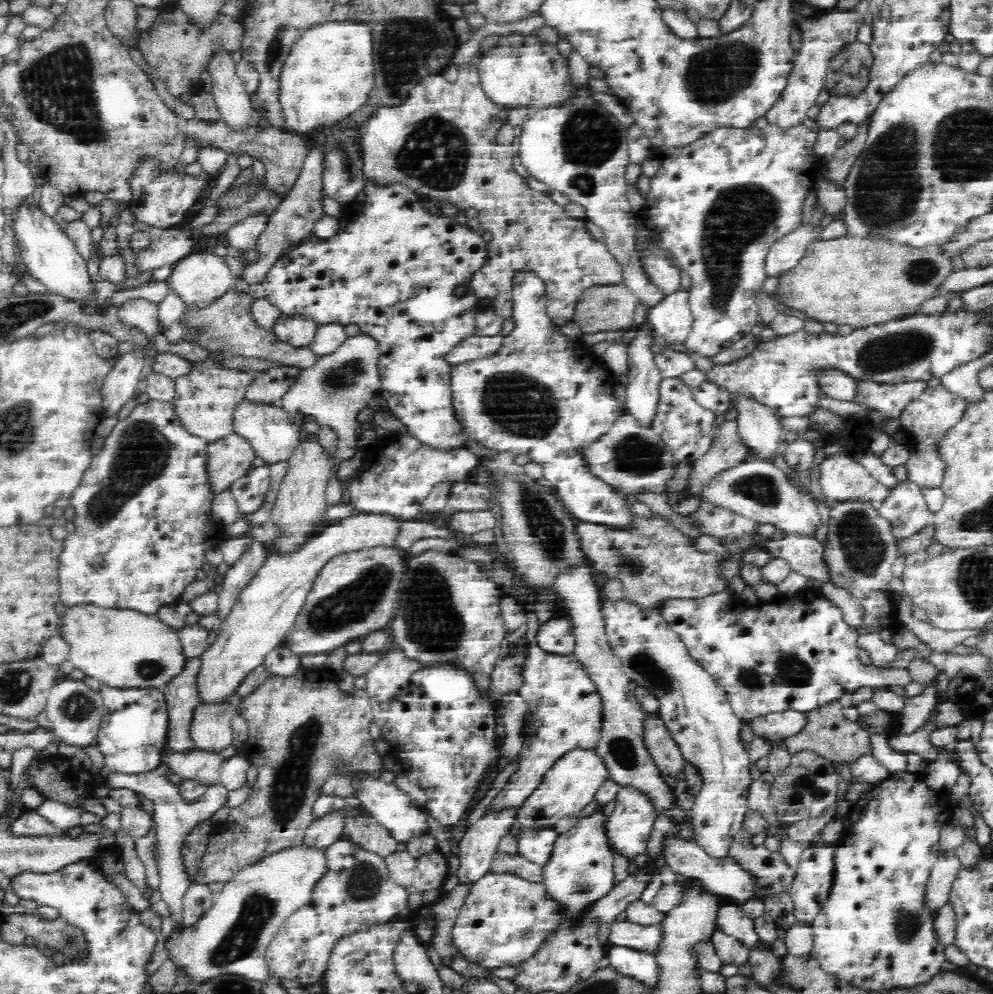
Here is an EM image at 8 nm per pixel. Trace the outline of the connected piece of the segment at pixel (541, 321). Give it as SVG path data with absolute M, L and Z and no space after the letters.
M519 271L513 276L512 280L512 297L513 297L513 319L514 329L506 337L502 348L498 353L488 358L478 358L476 360L464 362L462 364L451 366L450 368L450 391L452 391L452 407L453 414L457 422L462 425L462 430L470 440L475 440L478 444L491 448L496 453L512 453L515 457L520 454L530 456L532 462L542 465L543 478L546 478L552 484L552 491L555 493L557 499L563 504L564 509L577 522L589 522L591 525L602 526L620 526L627 527L633 518L632 508L626 504L624 496L616 493L615 490L601 478L591 473L587 465L586 450L594 441L602 437L610 430L616 420L620 418L623 412L620 410L620 405L614 395L612 395L612 388L615 384L613 375L605 368L601 357L593 354L589 347L584 346L578 341L572 341L565 337L560 332L560 327L555 327L547 316L547 302L545 295L544 282L529 271Z

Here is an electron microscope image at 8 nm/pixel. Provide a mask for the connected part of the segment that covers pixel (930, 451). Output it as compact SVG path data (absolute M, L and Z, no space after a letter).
M941 384L938 386L926 387L926 390L920 395L920 398L917 398L916 401L908 404L906 410L900 416L900 427L903 427L905 432L909 432L911 436L908 440L908 451L910 452L910 458L908 462L905 462L905 469L907 470L907 480L917 484L921 488L938 488L944 478L944 462L940 461L940 457L936 455L936 442L942 434L949 427L954 426L956 422L961 420L961 416L964 413L965 407L969 403L962 398L961 396L951 393L946 390Z

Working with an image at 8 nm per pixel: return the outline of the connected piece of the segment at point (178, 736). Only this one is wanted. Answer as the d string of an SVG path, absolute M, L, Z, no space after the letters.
M199 657L188 659L183 672L174 677L164 688L163 693L167 702L169 725L167 728L167 749L176 754L188 754L190 750L196 750L195 742L191 739L190 729L193 714L197 708L196 698L196 672L200 668Z

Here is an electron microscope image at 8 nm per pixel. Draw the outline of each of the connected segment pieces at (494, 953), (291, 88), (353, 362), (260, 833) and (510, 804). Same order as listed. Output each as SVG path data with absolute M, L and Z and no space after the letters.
M486 873L472 888L461 906L460 914L456 919L451 935L453 946L461 956L469 962L490 969L503 966L516 966L540 948L544 938L552 934L556 924L560 922L560 913L557 912L557 903L545 898L545 887L541 883L528 882L512 874Z
M330 20L308 29L292 45L281 70L279 101L281 116L284 117L281 129L287 133L308 134L318 126L347 120L353 112L356 112L368 100L375 84L372 48L373 38L368 24Z
M367 333L348 337L334 353L318 357L314 364L299 369L294 382L280 398L280 408L291 417L296 414L312 416L319 428L326 426L336 433L336 458L340 461L350 459L358 451L356 428L360 424L357 416L368 407L368 400L378 395L381 354L378 342Z
M300 665L288 677L271 674L262 686L242 699L238 713L248 725L248 742L245 743L250 744L249 760L258 770L258 777L249 797L231 810L225 822L214 827L195 876L197 884L226 883L244 867L255 865L268 855L302 846L306 830L314 821L312 804L319 798L324 780L334 775L334 759L342 759L348 767L356 770L381 774L384 747L368 733L373 720L369 694L365 688L355 689L354 694L342 692L334 682L341 679L344 672L343 668L331 671L325 665L316 671Z
M535 641L528 646L521 672L519 695L528 705L524 722L524 742L519 753L519 768L504 789L492 800L486 814L519 809L536 791L543 777L566 752L596 749L602 728L602 701L596 687L574 653L557 655L544 652Z

